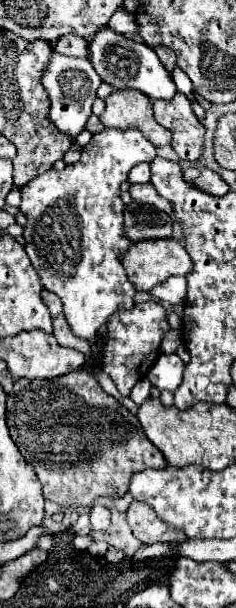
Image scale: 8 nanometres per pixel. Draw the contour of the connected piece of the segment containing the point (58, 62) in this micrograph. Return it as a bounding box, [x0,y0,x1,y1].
[42,53,102,137]

